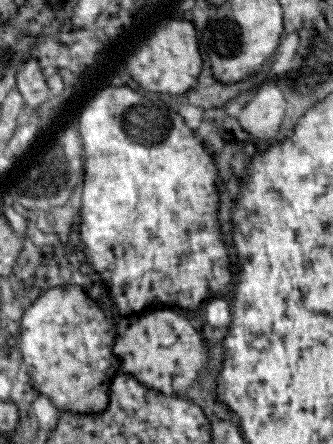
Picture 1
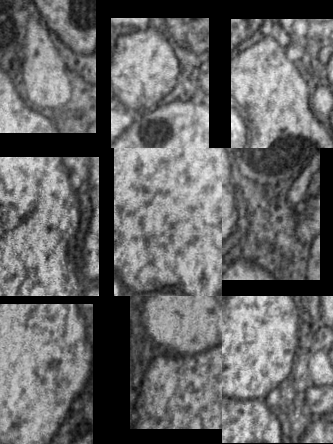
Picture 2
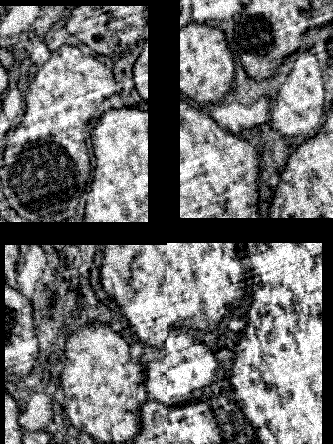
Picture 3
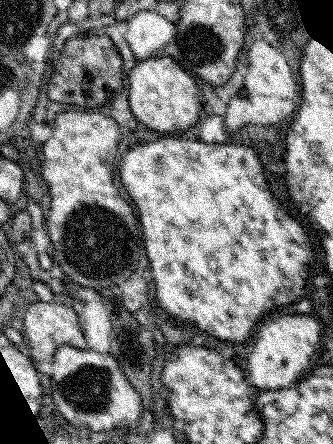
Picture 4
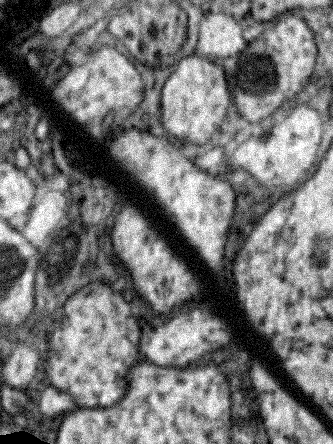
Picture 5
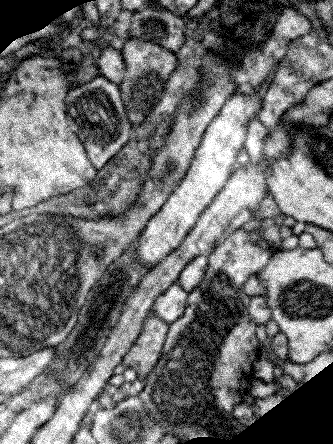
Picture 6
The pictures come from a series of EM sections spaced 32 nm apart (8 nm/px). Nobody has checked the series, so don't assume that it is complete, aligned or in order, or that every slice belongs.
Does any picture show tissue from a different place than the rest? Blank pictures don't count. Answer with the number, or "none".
6

